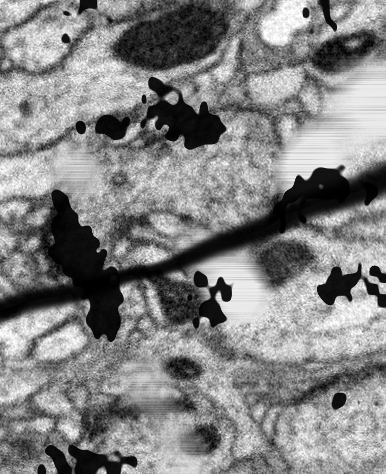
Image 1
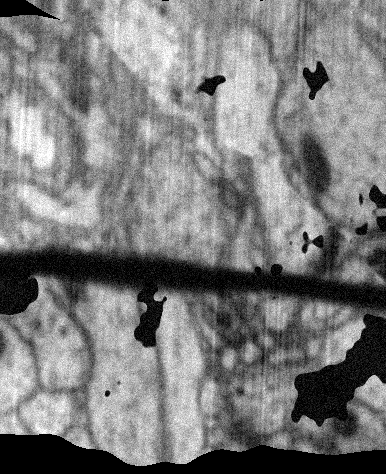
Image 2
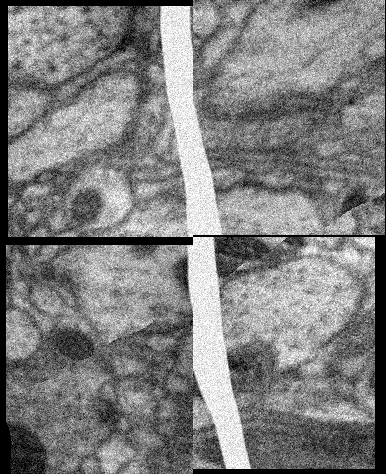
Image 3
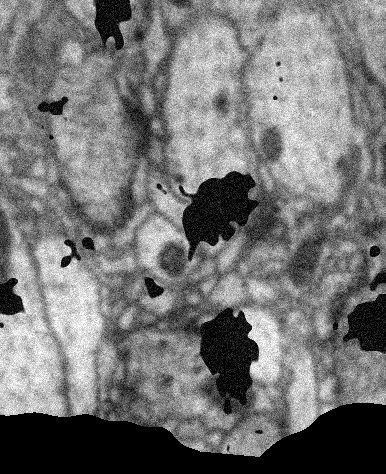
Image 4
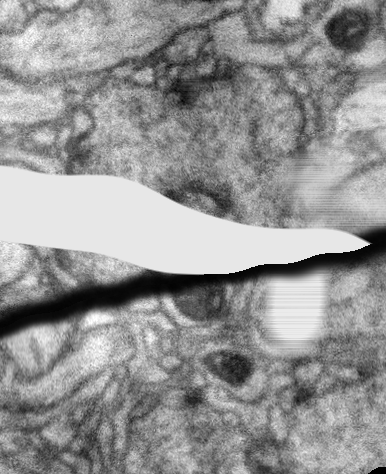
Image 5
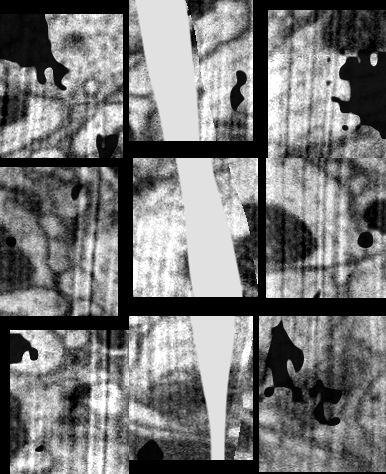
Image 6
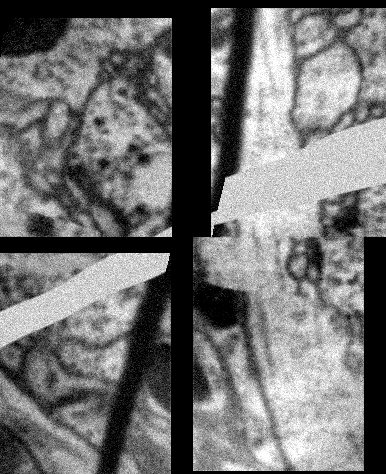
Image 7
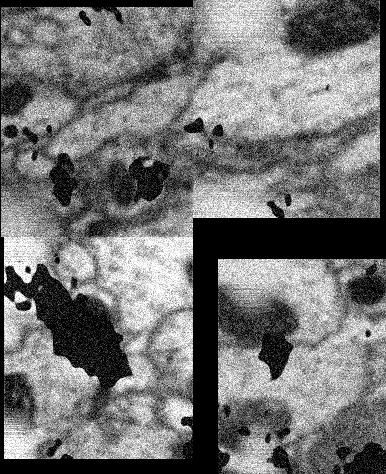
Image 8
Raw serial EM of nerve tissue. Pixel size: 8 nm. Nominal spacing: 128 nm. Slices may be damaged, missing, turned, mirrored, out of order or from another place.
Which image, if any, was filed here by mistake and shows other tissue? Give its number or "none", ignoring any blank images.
7

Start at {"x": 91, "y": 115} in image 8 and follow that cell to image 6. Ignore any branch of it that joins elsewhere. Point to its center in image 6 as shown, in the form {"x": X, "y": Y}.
{"x": 227, "y": 19}

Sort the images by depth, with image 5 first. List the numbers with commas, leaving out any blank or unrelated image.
5, 1, 2, 4, 3, 8, 6

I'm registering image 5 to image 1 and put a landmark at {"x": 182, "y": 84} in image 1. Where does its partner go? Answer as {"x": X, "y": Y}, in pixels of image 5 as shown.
{"x": 205, "y": 26}

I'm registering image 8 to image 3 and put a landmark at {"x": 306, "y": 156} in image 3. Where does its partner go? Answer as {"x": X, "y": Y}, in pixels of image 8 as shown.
{"x": 305, "y": 178}

